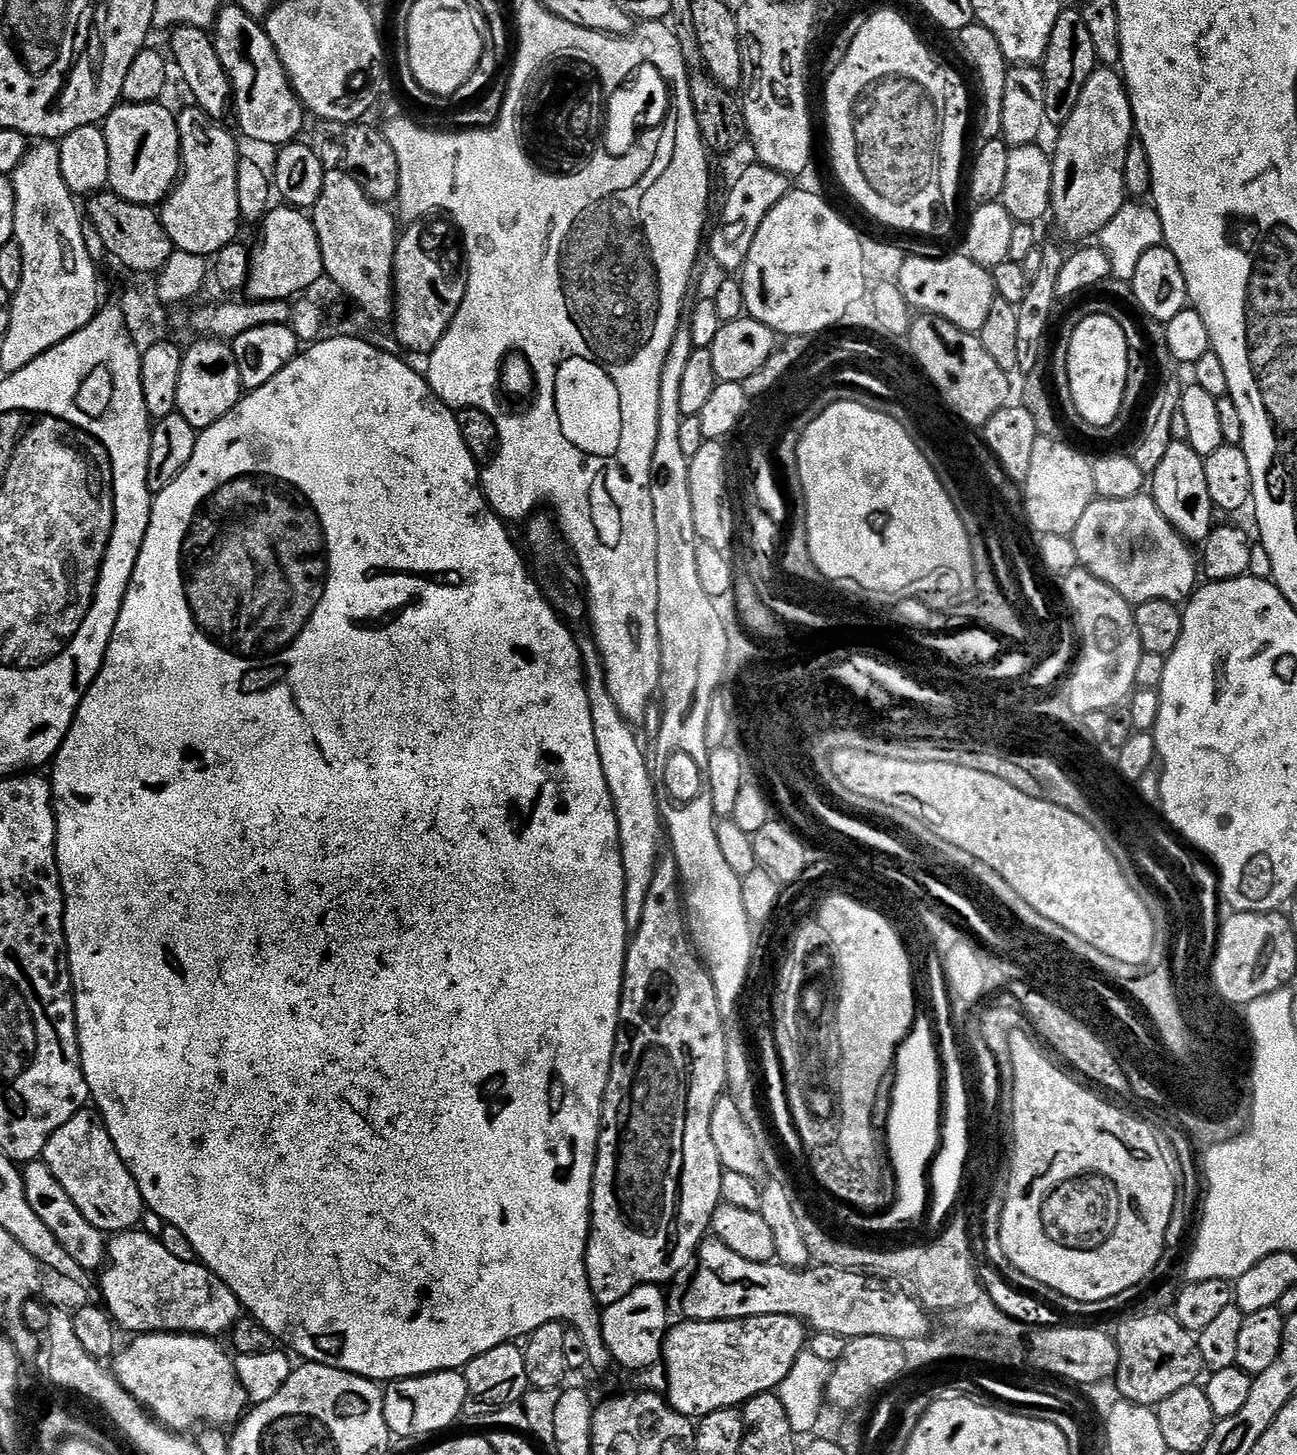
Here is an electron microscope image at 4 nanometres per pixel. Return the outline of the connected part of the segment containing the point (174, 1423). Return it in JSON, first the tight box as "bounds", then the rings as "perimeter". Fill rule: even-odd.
{"bounds":[115,1332,249,1434],"perimeter":[[[145,1332],[133,1340],[136,1341],[124,1353],[121,1351],[115,1357],[116,1381],[165,1428],[181,1434],[192,1434],[192,1431],[195,1433],[205,1426],[224,1430],[227,1429],[227,1424],[235,1425],[245,1415],[244,1404],[249,1403],[248,1395],[244,1393],[244,1387],[236,1376],[233,1357],[228,1357],[228,1352],[220,1345],[219,1339],[194,1336],[190,1332]]]}

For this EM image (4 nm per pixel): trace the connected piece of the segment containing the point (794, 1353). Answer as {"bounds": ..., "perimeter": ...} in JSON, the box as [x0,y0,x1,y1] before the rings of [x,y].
{"bounds":[662,1316,806,1418],"perimeter":[[[751,1316],[745,1320],[690,1320],[685,1319],[684,1324],[669,1327],[667,1336],[664,1338],[662,1365],[665,1374],[668,1376],[668,1386],[666,1389],[667,1403],[672,1405],[675,1412],[681,1412],[683,1416],[689,1418],[703,1418],[714,1414],[718,1410],[726,1410],[727,1408],[740,1408],[754,1399],[761,1396],[763,1392],[776,1392],[779,1385],[783,1382],[790,1370],[794,1367],[794,1362],[798,1358],[800,1352],[805,1351],[806,1336],[804,1340],[804,1332],[806,1333],[806,1325],[803,1320],[794,1318],[793,1316]]]}

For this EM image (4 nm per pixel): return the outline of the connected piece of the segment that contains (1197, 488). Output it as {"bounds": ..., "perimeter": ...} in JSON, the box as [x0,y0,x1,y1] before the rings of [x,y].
{"bounds":[1150,439,1214,542],"perimeter":[[[1173,439],[1171,446],[1166,450],[1166,455],[1162,457],[1162,463],[1158,465],[1158,470],[1151,473],[1150,495],[1158,510],[1162,510],[1165,518],[1180,531],[1185,540],[1203,542],[1208,539],[1214,527],[1212,523],[1214,505],[1210,498],[1210,489],[1206,486],[1204,457],[1199,456],[1187,442]]]}

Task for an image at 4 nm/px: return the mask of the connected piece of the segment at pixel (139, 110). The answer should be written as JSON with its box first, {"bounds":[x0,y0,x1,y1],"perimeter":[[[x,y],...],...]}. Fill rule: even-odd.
{"bounds":[102,102,182,206],"perimeter":[[[124,102],[108,115],[107,120],[103,121],[102,127],[110,146],[108,188],[126,202],[160,206],[167,200],[169,192],[175,188],[176,181],[179,180],[182,171],[180,167],[180,135],[178,134],[176,117],[177,113],[171,112],[164,102],[154,104]]]}

